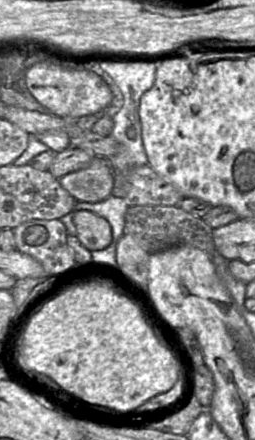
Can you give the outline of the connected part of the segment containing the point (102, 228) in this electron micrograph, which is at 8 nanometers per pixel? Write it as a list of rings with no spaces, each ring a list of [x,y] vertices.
[[[77,211],[74,215],[74,225],[77,229],[77,238],[89,251],[102,250],[112,241],[110,223],[91,211]]]

